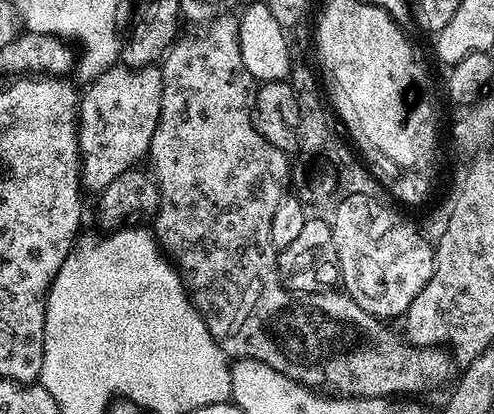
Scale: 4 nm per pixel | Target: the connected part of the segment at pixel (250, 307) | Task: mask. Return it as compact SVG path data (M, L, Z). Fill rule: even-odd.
M224 16L215 19L206 27L204 34L196 38L180 37L167 50L161 62L163 72L163 96L161 98L161 116L157 120L157 128L153 132L151 149L149 151L150 169L159 186L159 210L153 216L153 233L159 239L160 246L169 255L172 263L177 267L183 285L189 291L191 303L205 320L213 340L222 348L228 359L238 360L248 358L257 360L261 364L269 364L269 368L277 368L285 376L297 380L303 386L309 386L316 392L326 392L340 398L390 398L392 396L423 396L426 390L435 390L443 386L451 378L455 366L451 363L452 355L446 354L442 345L417 346L408 341L402 333L390 330L388 323L381 318L375 318L369 312L362 310L346 292L336 292L331 288L324 288L314 292L292 292L283 284L279 277L279 255L273 244L273 212L277 212L277 204L289 190L289 158L282 154L273 144L261 136L255 126L255 92L257 83L255 77L245 68L241 60L241 44L239 43L239 23L234 17Z

